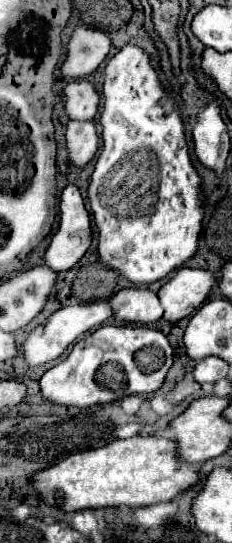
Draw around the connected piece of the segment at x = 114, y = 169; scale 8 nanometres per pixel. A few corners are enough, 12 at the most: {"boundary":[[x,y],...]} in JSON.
{"boundary":[[151,56],[107,62],[89,202],[135,284],[195,256],[203,178]]}

